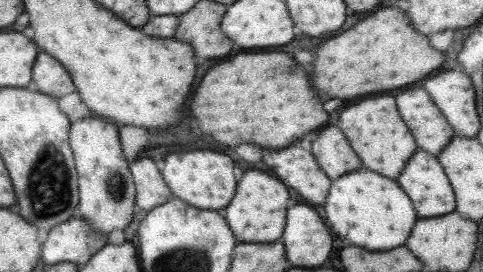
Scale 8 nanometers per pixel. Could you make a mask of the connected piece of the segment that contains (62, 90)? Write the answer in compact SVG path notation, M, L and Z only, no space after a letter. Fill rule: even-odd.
M39 51L35 58L31 81L37 86L37 91L53 98L75 92L67 70L44 51Z

